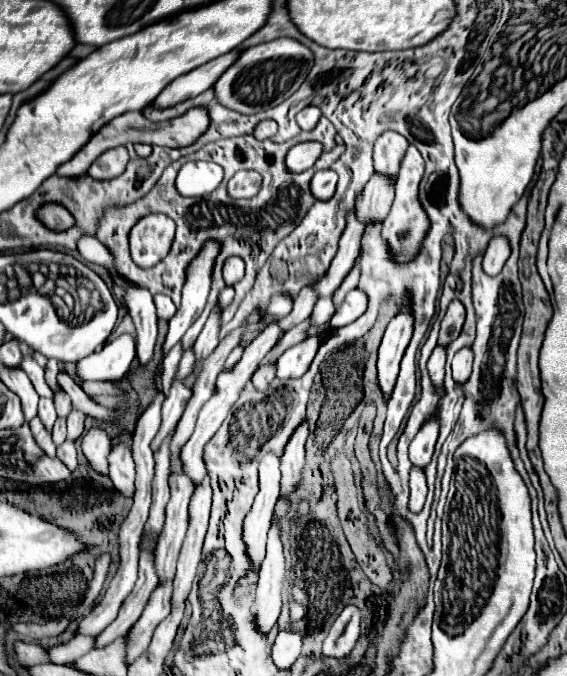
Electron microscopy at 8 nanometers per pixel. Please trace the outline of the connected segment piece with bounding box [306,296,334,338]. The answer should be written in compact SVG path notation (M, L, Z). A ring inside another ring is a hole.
M332 296L320 298L320 300L316 302L316 306L314 306L312 316L310 316L310 326L308 326L308 330L306 330L306 338L320 334L322 326L330 322L332 314L334 314L334 302L332 302Z

